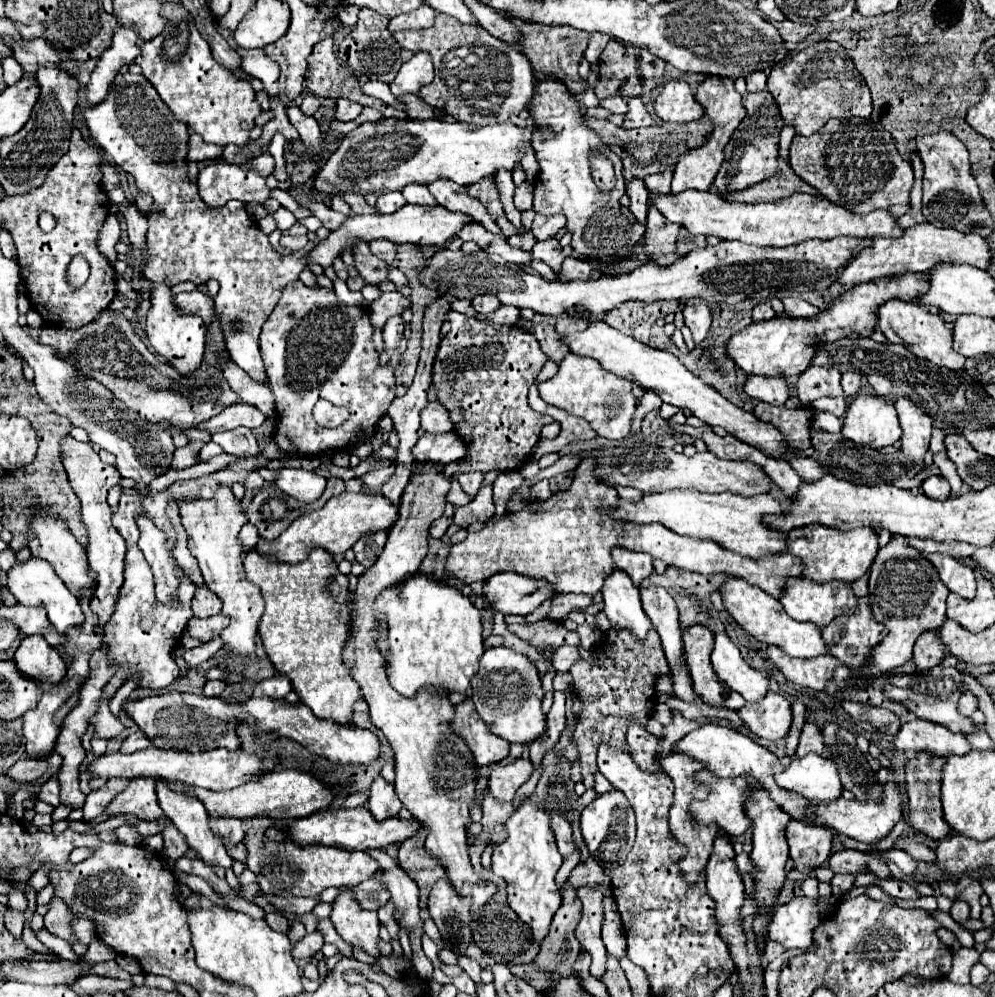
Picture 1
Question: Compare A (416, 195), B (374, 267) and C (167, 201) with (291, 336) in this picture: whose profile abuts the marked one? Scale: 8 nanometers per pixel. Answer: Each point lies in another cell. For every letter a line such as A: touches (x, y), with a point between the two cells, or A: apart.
A: apart
B: apart
C: touches (262, 326)

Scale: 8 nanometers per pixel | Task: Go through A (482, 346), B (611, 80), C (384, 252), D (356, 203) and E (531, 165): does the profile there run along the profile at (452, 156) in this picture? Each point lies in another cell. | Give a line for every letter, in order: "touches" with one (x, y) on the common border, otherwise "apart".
A: apart
B: apart
C: apart
D: touches (353, 192)
E: touches (523, 155)

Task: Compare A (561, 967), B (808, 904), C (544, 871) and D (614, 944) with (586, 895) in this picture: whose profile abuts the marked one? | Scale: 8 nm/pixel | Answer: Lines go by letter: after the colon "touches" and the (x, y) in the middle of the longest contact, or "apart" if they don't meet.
A: touches (579, 919)
B: apart
C: apart
D: touches (603, 919)

